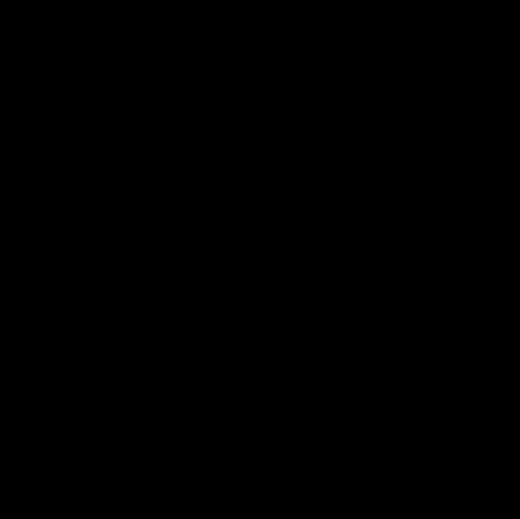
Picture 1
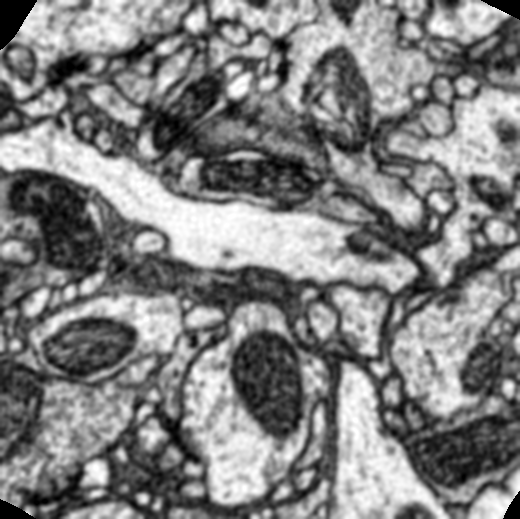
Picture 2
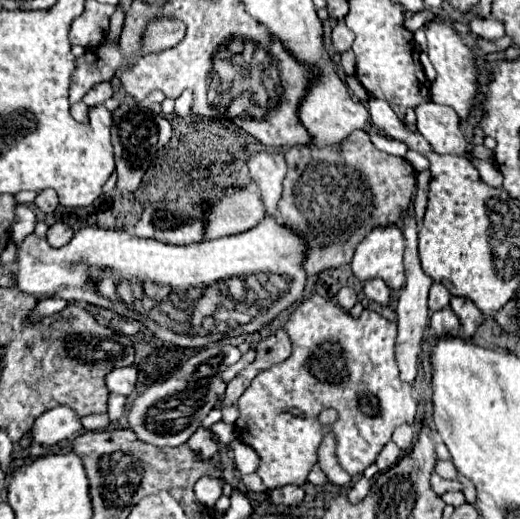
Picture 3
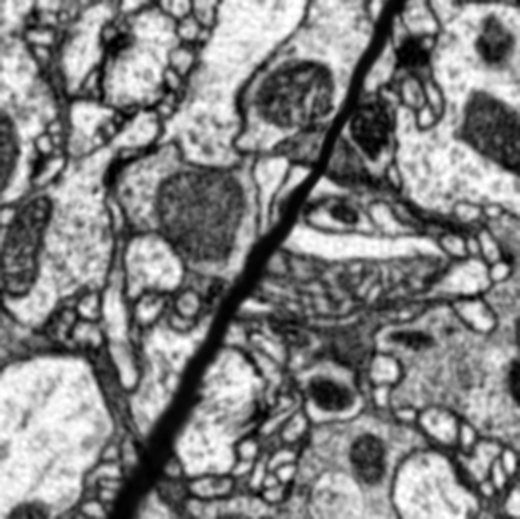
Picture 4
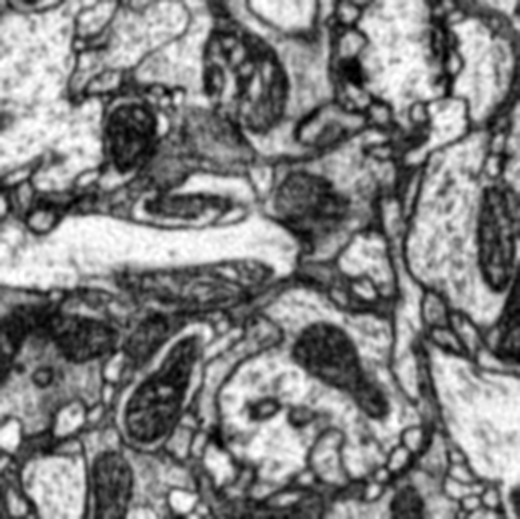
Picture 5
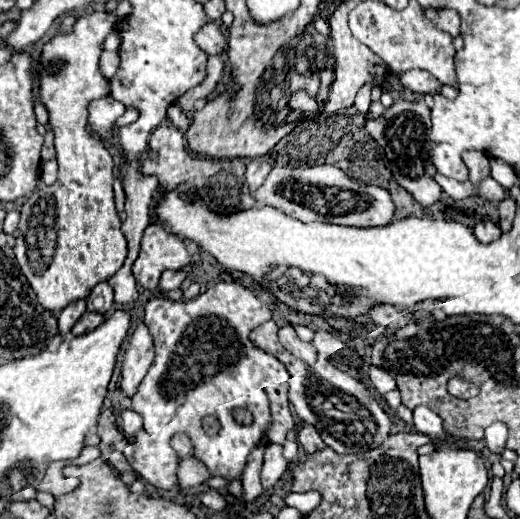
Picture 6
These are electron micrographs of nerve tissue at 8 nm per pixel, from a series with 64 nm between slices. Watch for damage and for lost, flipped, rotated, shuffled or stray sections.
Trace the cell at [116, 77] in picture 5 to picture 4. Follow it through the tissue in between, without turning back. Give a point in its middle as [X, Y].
[410, 92]

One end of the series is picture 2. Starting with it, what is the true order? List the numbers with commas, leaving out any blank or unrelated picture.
2, 6, 5, 3, 4

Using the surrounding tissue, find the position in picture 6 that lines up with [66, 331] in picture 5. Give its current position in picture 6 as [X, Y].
[436, 351]

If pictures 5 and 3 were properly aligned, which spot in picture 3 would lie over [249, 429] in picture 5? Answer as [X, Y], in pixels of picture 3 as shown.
[270, 427]

